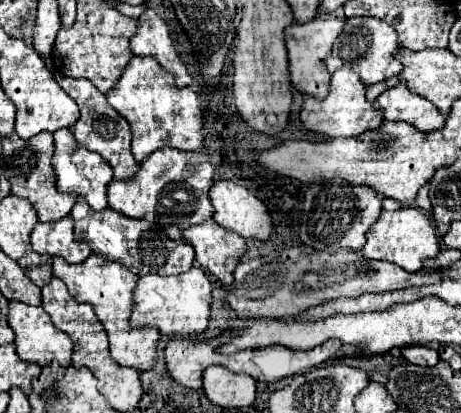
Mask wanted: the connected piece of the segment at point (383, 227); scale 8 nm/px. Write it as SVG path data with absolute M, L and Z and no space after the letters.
M399 208L395 212L381 212L379 220L367 230L367 244L361 252L365 258L393 262L407 272L419 272L425 258L439 254L439 242L431 220L419 208Z

